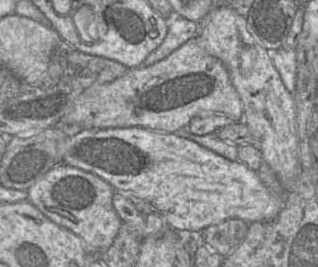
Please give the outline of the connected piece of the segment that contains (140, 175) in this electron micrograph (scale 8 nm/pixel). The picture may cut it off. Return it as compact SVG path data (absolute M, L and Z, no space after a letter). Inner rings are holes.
M142 127L108 128L108 129L82 129L74 136L64 141L62 164L79 168L95 174L108 182L114 190L128 190L134 192L139 198L148 202L177 231L202 232L205 228L220 223L227 219L237 218L250 224L257 221L265 221L275 217L282 209L284 197L271 193L260 180L257 171L252 170L246 164L231 161L223 156L197 144L183 133L155 132Z

